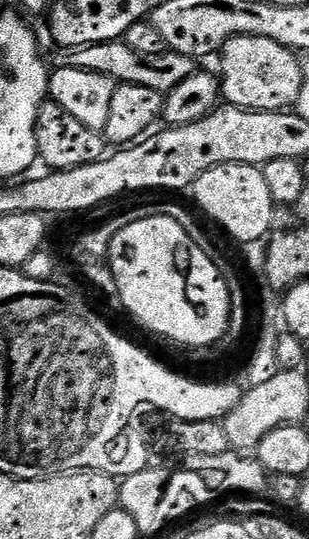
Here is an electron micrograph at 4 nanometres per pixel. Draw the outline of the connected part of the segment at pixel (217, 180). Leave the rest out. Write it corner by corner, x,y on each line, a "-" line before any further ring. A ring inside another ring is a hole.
221,164
205,172
194,185
194,200
231,236
250,244
272,229
272,214
276,207
268,182
264,182
261,167
252,164

